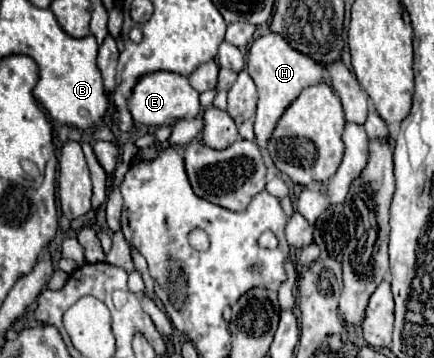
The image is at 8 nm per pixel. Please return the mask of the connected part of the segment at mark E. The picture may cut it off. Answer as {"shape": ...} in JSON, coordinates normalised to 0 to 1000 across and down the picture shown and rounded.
{"shape":[[[357,198],[325,209],[297,265],[293,293],[306,321],[306,338],[339,355],[403,349],[412,332],[445,332],[463,310],[459,260],[435,237],[435,221],[394,198]]]}

